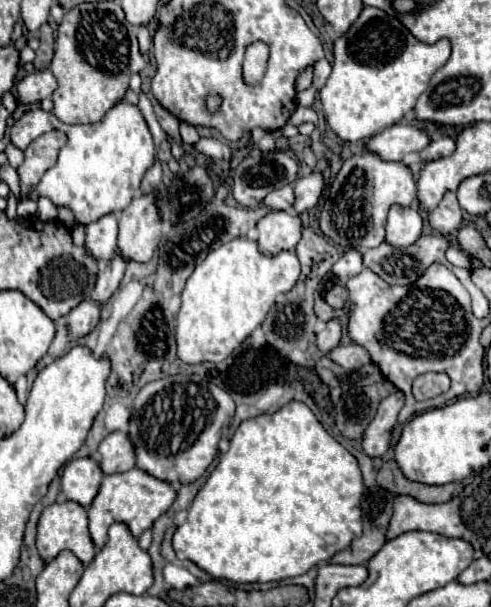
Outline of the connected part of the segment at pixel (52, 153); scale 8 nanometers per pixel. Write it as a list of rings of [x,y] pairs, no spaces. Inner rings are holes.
[[[48,131],[28,145],[24,151],[24,163],[18,167],[18,177],[22,179],[22,199],[30,199],[30,189],[56,163],[58,149],[62,149],[64,143],[66,135],[62,131]]]

